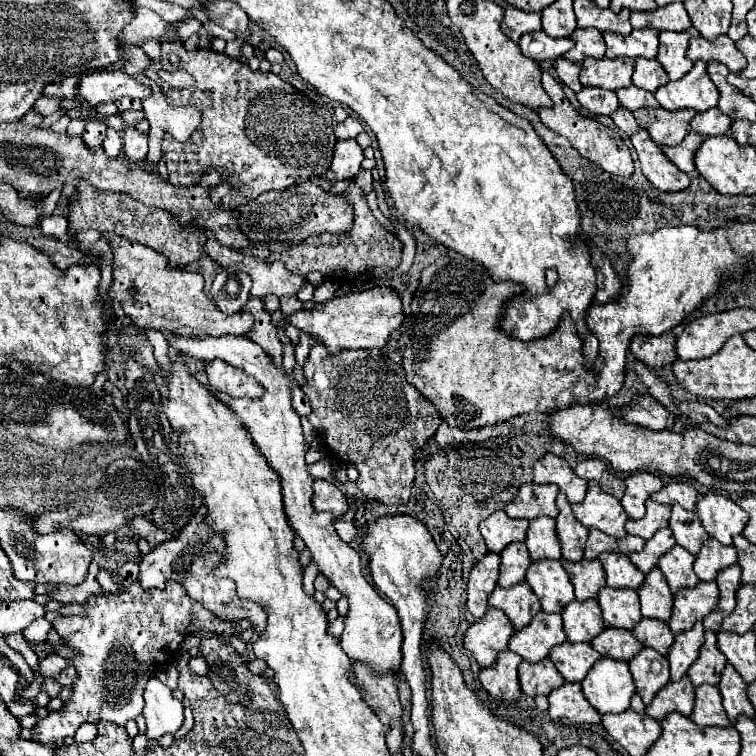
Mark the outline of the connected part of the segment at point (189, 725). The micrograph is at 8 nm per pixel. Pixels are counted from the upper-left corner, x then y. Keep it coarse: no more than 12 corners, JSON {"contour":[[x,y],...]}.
{"contour":[[185,707],[184,725],[174,734],[183,738],[193,728],[194,717],[190,707]]}

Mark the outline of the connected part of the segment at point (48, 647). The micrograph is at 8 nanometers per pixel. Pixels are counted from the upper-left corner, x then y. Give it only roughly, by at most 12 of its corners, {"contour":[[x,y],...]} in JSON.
{"contour":[[27,641],[37,651],[39,661],[55,653],[49,641]]}

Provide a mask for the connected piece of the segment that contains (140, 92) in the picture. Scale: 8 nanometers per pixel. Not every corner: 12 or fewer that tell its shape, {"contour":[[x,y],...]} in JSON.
{"contour":[[95,71],[81,79],[79,95],[91,105],[125,95],[147,99],[151,89],[135,77]]}

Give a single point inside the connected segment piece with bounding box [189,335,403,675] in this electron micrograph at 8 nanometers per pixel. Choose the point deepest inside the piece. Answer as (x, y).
(372, 635)

